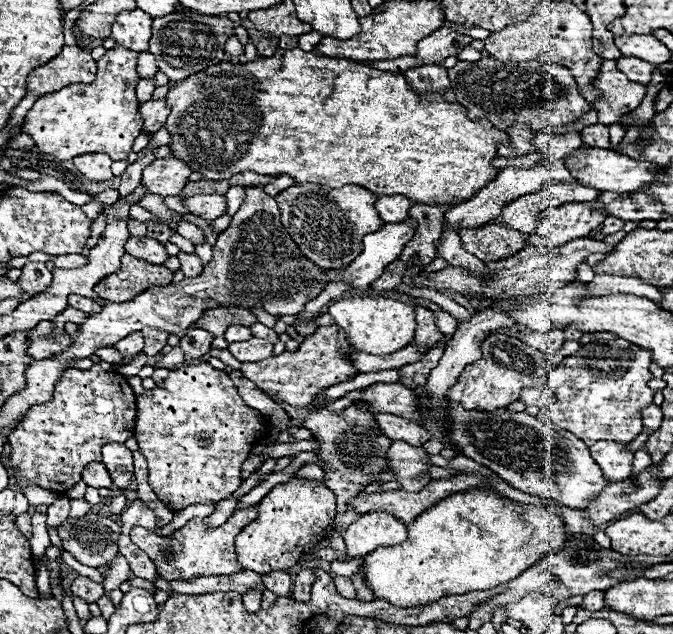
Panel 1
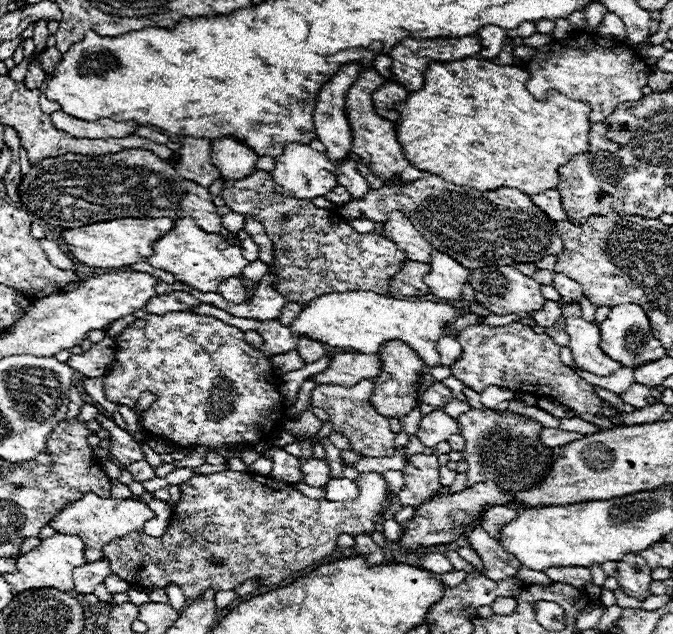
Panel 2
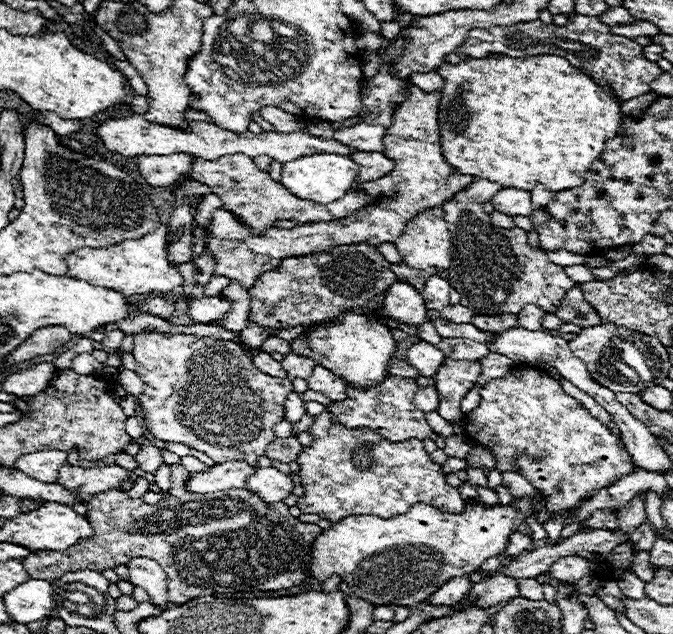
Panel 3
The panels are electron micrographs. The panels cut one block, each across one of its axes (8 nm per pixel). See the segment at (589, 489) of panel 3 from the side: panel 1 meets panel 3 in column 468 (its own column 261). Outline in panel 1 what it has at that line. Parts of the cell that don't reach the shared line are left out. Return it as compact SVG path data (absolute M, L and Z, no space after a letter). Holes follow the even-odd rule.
M210 364L180 366L152 390L138 396L136 416L136 440L138 450L148 460L148 482L156 496L172 510L184 510L192 504L220 502L240 488L240 466L248 458L250 448L268 432L266 418L258 410L244 404L234 382L224 370L216 370Z

